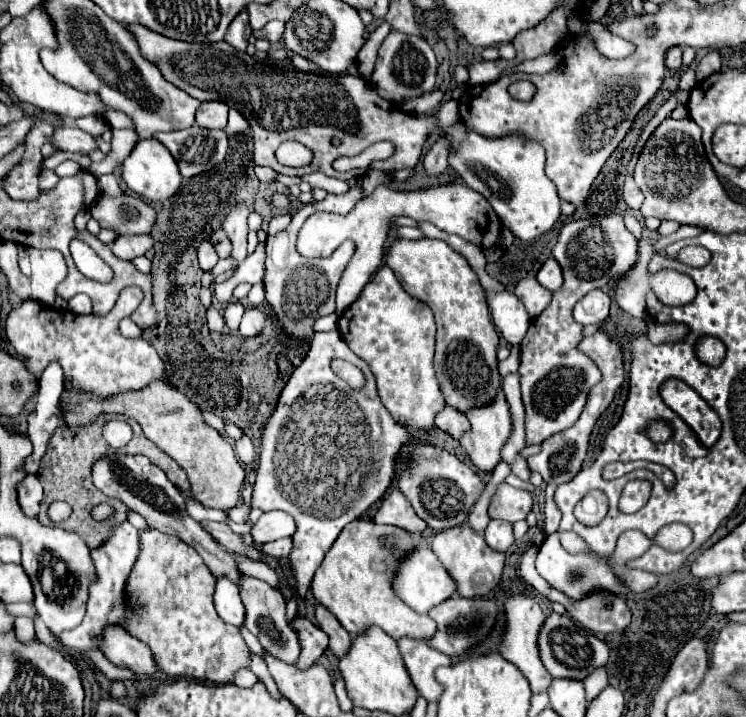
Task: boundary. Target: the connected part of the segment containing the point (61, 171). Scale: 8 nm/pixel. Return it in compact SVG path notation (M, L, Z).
M63 161L57 169L55 169L55 173L59 175L59 177L71 177L73 173L79 173L81 171L81 167L75 163L75 161Z

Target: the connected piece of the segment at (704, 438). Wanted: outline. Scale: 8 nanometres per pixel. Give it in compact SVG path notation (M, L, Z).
M669 379L661 385L661 397L697 433L701 445L713 447L717 443L721 419L689 385L679 379Z

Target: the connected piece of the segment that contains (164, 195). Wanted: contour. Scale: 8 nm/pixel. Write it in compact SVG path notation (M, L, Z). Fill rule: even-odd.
M143 139L135 145L131 155L123 161L123 179L131 191L149 201L165 201L173 197L173 193L177 193L181 187L181 173L177 163L173 161L171 153L153 139Z

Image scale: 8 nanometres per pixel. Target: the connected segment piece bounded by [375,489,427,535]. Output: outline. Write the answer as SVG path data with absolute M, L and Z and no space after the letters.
M391 489L385 497L383 503L375 515L375 523L381 525L395 525L401 527L413 535L423 535L427 531L427 525L423 519L419 519L405 499L405 495L399 489Z

